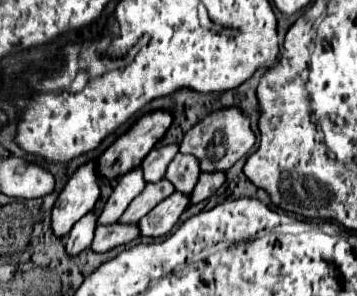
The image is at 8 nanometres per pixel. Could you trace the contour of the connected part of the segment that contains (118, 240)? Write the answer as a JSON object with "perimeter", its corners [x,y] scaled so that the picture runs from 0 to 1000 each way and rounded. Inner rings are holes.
{"perimeter":[[[311,757],[311,764],[272,764],[266,804],[255,824],[261,851],[305,851],[328,831],[345,831],[389,797],[378,757]]]}

